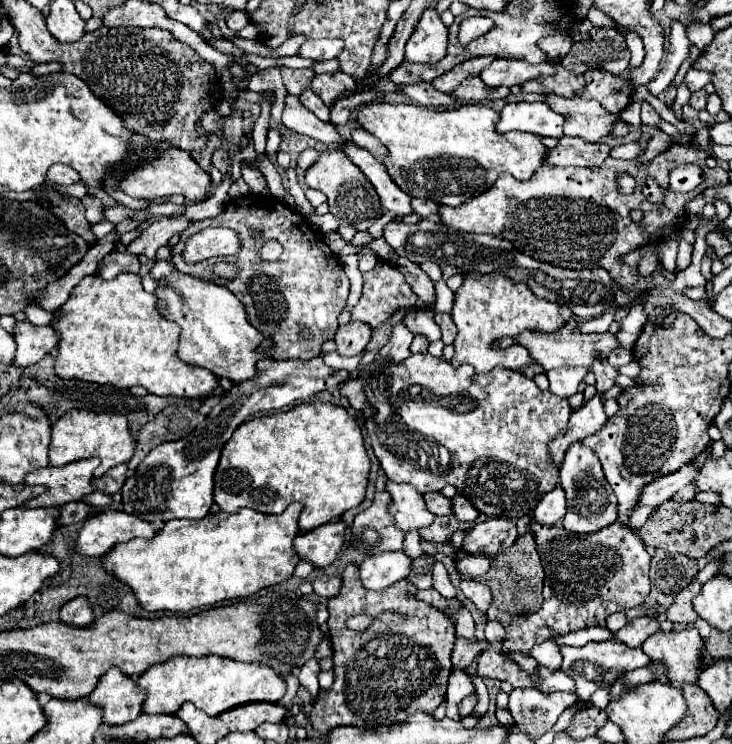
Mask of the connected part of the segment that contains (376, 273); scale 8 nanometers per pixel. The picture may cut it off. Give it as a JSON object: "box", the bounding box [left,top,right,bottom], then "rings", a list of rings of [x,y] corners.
{"box":[351,262,421,330],"rings":[[[377,262],[377,266],[373,270],[363,274],[363,294],[351,312],[351,320],[353,322],[361,320],[375,330],[379,324],[387,322],[399,308],[405,308],[407,304],[421,304],[421,300],[415,296],[411,286],[407,284],[405,276],[393,264]]]}

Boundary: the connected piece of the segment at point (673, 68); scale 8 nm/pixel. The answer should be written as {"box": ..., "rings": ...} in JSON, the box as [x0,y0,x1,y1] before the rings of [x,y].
{"box":[647,20,691,96],"rings":[[[673,20],[671,40],[669,40],[667,56],[665,56],[665,66],[661,68],[657,78],[647,84],[649,92],[655,94],[655,96],[661,94],[673,82],[679,66],[689,58],[689,54],[691,54],[691,42],[687,38],[687,32],[685,32],[685,28],[683,28],[683,24],[679,20]]]}

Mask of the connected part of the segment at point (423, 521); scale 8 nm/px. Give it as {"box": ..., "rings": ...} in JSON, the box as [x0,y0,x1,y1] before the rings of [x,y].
{"box":[385,480,435,532],"rings":[[[387,480],[385,482],[387,492],[391,494],[391,504],[389,504],[389,514],[395,520],[395,526],[403,532],[409,530],[421,530],[425,526],[431,526],[435,516],[427,512],[423,498],[415,488],[407,484],[397,484]]]}

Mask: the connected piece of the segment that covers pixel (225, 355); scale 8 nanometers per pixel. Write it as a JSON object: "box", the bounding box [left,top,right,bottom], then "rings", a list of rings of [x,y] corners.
{"box":[155,272,269,382],"rings":[[[175,272],[159,280],[155,294],[159,296],[163,318],[181,328],[177,354],[183,362],[207,368],[219,378],[227,378],[231,382],[247,382],[257,376],[257,362],[269,358],[259,350],[263,336],[247,322],[243,304],[227,288]]]}

